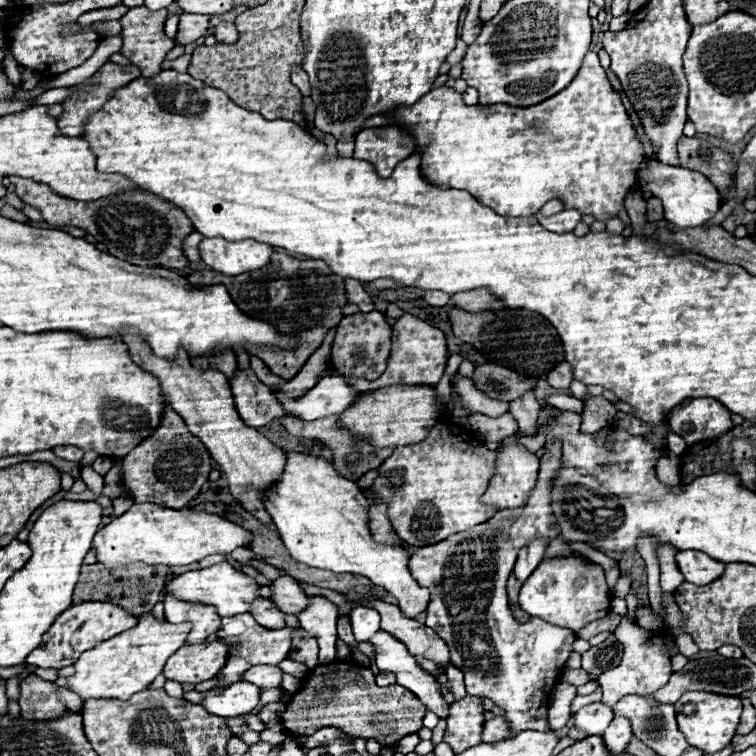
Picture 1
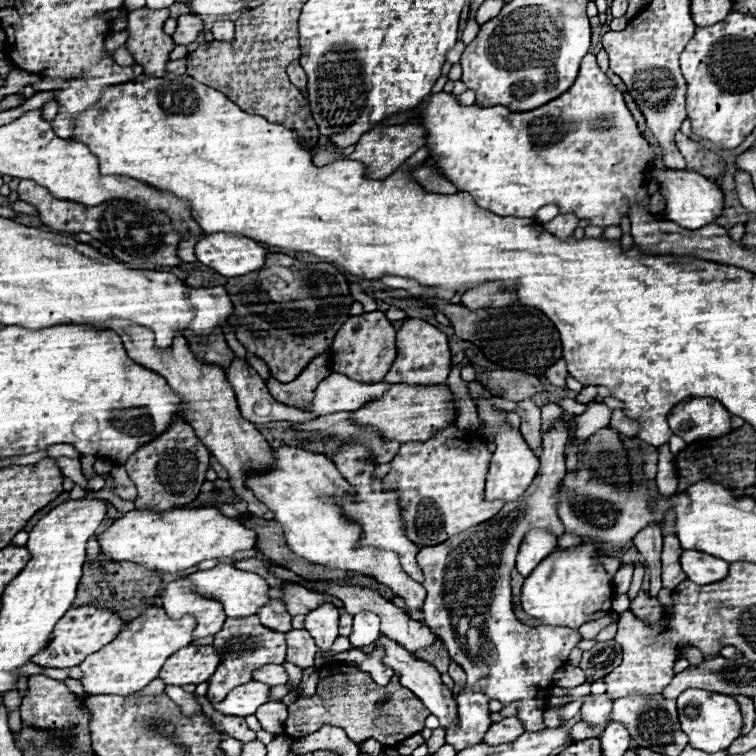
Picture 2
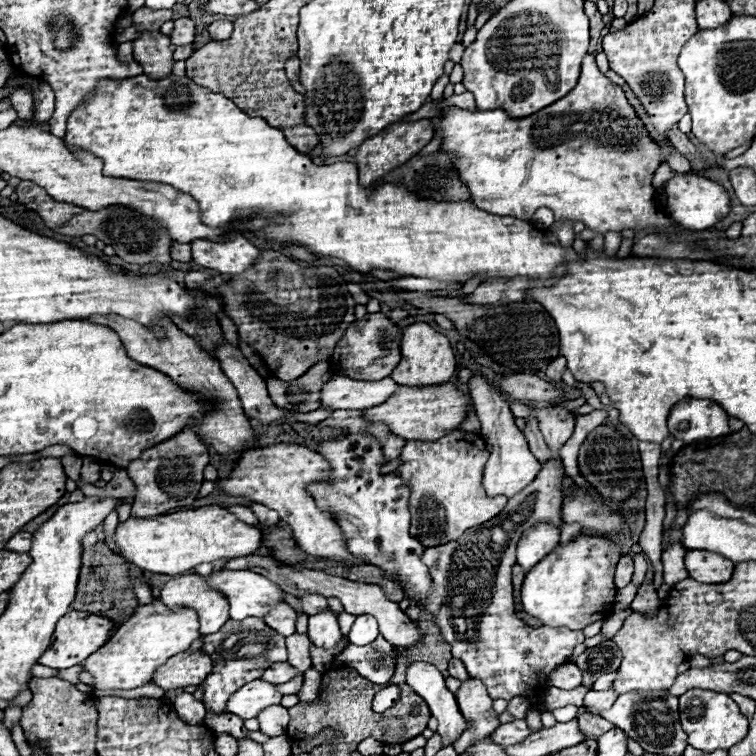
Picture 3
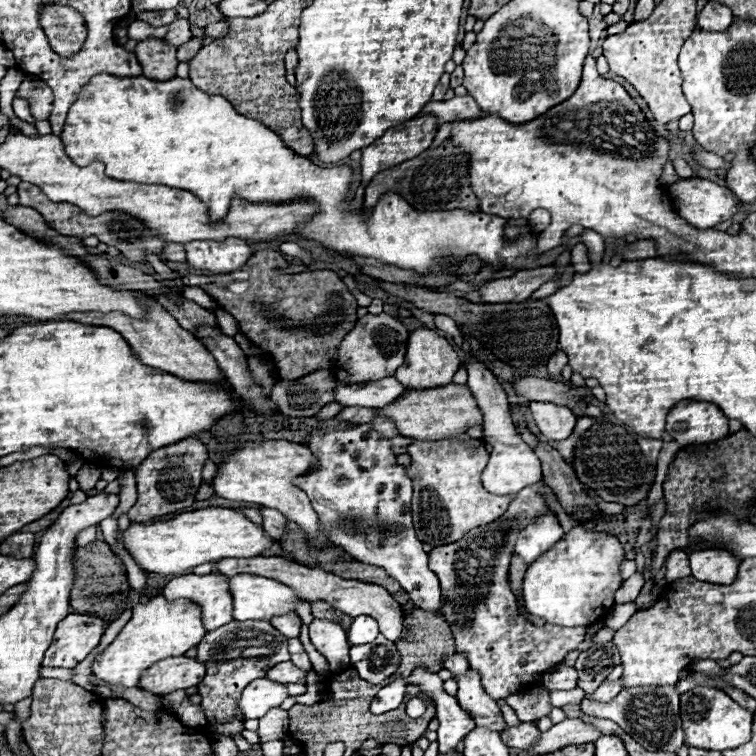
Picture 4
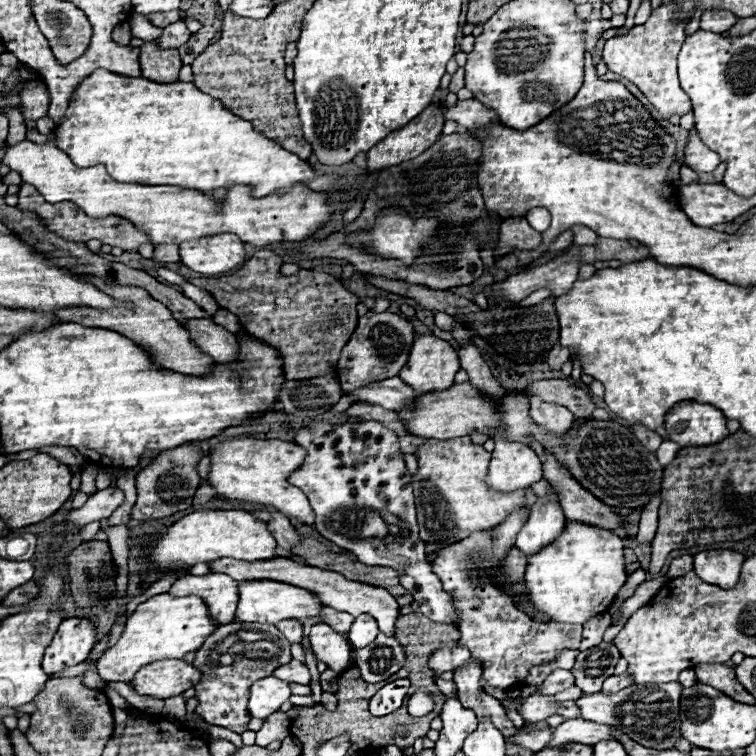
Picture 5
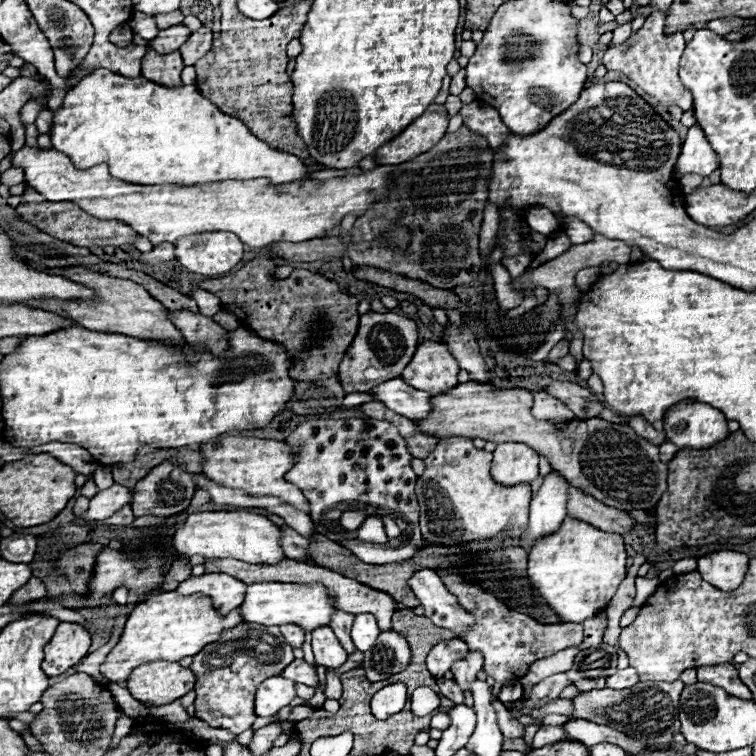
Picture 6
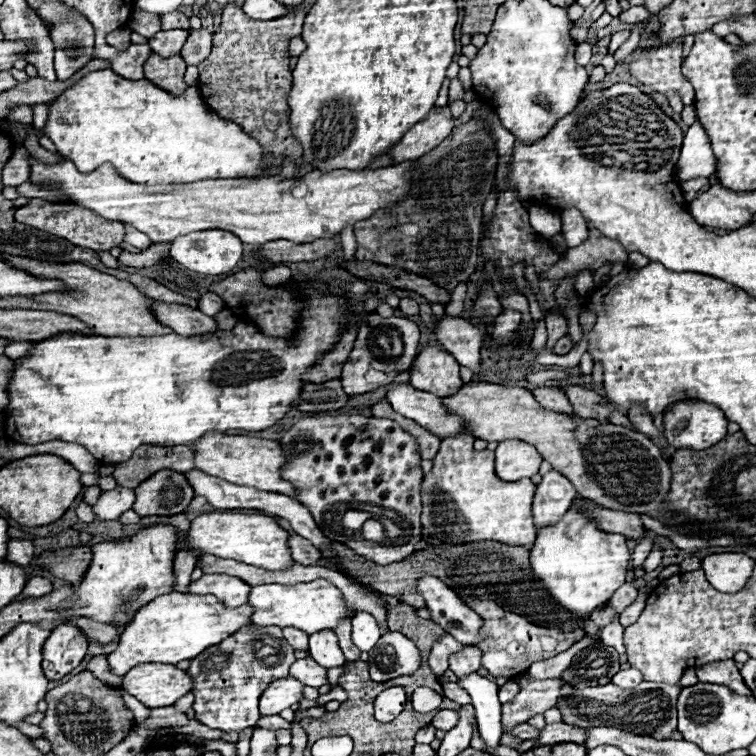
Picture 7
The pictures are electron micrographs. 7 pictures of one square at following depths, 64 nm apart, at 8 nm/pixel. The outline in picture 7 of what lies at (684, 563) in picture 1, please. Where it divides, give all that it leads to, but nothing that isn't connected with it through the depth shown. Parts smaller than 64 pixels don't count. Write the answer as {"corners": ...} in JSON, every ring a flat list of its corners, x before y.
{"corners":[[722,552,710,554,702,560,702,570,706,580,720,592,736,592,742,590,752,574,754,560,746,554,736,552]]}

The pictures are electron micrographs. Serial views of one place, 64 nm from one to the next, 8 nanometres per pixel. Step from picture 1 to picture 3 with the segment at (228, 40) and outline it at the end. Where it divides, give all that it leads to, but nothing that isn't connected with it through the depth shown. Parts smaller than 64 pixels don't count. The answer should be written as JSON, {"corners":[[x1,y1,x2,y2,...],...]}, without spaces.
{"corners":[[216,20,208,26,212,40,228,40,232,36,232,22,230,20]]}

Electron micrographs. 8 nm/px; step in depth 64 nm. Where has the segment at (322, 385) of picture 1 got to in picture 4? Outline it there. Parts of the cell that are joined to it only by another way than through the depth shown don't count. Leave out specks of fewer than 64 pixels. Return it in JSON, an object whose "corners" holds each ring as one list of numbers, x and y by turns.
{"corners":[[388,376,380,382,362,382,362,384,344,384,336,382,334,388,334,402,358,408,382,408,386,404,392,404,406,388,396,382,394,376]]}

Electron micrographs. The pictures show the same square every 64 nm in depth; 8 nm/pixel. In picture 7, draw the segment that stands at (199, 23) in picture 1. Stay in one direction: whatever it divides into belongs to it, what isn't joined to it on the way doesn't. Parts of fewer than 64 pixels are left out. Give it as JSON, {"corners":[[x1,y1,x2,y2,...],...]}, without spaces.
{"corners":[[160,30,154,38,150,38,150,48,160,54,160,56,168,56,168,54,178,54,184,46,188,38,188,30]]}

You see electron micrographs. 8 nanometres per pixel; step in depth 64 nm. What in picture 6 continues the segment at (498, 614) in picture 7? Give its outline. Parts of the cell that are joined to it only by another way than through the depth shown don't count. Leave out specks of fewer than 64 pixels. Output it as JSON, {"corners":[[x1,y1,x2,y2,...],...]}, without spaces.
{"corners":[[448,568,436,570,442,578,444,586,458,598,460,606,470,612,476,622,466,630,464,642,470,650,478,650,484,656,484,672,488,678,492,678,496,684,512,684,518,678,522,678,530,664,554,656,556,652,578,646,582,642,582,626,576,624,540,624,534,618,520,614,516,610,510,610,502,600,494,598,492,592,484,592,476,582,470,582,460,574,460,568,454,568,452,572]]}

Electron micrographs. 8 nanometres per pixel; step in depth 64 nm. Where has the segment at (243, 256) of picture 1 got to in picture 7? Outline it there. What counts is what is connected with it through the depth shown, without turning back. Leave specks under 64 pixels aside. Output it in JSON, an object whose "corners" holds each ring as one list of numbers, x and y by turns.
{"corners":[[200,230,196,234,176,238,176,242,172,242,170,256,192,272,218,276,238,264,242,250,240,238,226,230]]}

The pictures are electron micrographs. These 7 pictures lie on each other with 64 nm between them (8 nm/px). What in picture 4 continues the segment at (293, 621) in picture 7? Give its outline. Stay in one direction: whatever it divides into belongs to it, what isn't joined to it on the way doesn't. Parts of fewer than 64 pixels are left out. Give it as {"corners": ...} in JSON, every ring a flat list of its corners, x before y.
{"corners":[[236,574,228,576,228,588,234,602,234,620,270,620,276,614,286,614,294,610,294,604,300,600,292,590,276,580,254,574]]}

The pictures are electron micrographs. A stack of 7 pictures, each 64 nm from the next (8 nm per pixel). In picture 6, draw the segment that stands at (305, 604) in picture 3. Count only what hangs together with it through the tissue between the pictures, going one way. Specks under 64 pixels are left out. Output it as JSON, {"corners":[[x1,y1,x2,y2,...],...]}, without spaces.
{"corners":[[336,612,336,614,332,614,332,620,330,620,330,624,328,624,328,626,334,630,334,634,340,638,340,642,342,642,342,646,346,648,348,654,356,652,356,648,352,646,352,640,348,638,348,630,352,628,352,622,354,622,354,616,352,616,352,614]]}

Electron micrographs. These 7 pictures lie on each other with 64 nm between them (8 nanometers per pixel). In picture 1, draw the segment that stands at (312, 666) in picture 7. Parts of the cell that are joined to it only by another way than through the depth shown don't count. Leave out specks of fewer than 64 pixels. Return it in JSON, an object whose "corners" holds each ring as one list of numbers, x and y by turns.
{"corners":[[252,666,242,674,242,680,256,684,260,688,278,688,282,680,282,670,278,666]]}

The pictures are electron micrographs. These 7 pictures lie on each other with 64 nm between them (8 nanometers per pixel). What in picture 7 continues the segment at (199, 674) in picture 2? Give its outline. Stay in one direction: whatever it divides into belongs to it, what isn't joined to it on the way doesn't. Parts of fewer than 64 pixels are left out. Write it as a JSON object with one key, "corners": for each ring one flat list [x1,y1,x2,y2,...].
{"corners":[[140,664,134,666,122,682,122,688,148,708,172,706,192,690,192,676,174,664]]}

